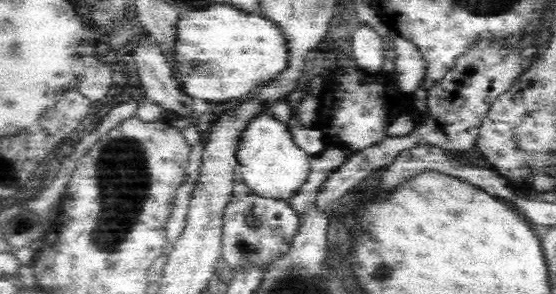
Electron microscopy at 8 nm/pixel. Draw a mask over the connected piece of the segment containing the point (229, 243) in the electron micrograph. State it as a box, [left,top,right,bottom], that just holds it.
[222,179,297,274]

